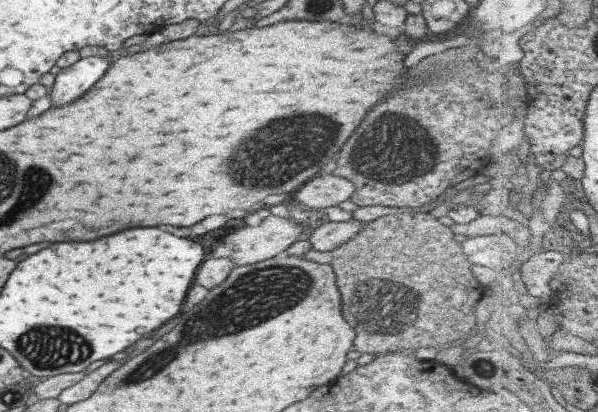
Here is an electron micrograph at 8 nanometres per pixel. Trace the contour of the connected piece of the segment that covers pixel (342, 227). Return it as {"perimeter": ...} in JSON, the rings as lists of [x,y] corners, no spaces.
{"perimeter":[[[355,219],[343,222],[328,221],[321,224],[308,237],[311,249],[313,251],[331,251],[351,239],[365,224],[365,222]]]}

